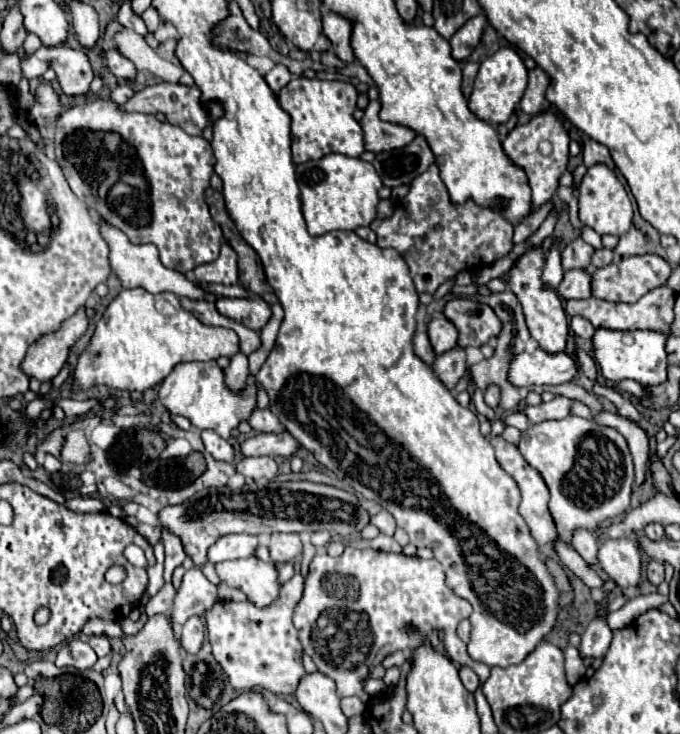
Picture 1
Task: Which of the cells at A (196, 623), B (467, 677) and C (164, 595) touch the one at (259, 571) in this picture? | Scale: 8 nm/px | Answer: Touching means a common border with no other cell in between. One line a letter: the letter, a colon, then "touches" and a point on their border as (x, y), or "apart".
A: apart
B: apart
C: apart

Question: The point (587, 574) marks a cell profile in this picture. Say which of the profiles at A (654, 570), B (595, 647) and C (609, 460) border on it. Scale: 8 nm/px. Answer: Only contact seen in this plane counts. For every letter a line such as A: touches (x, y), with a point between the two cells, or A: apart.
A: apart
B: apart
C: touches (565, 543)

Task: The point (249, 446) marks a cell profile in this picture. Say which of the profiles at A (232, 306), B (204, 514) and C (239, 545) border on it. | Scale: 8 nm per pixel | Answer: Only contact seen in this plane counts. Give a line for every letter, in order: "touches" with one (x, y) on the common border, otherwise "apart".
A: apart
B: apart
C: apart

